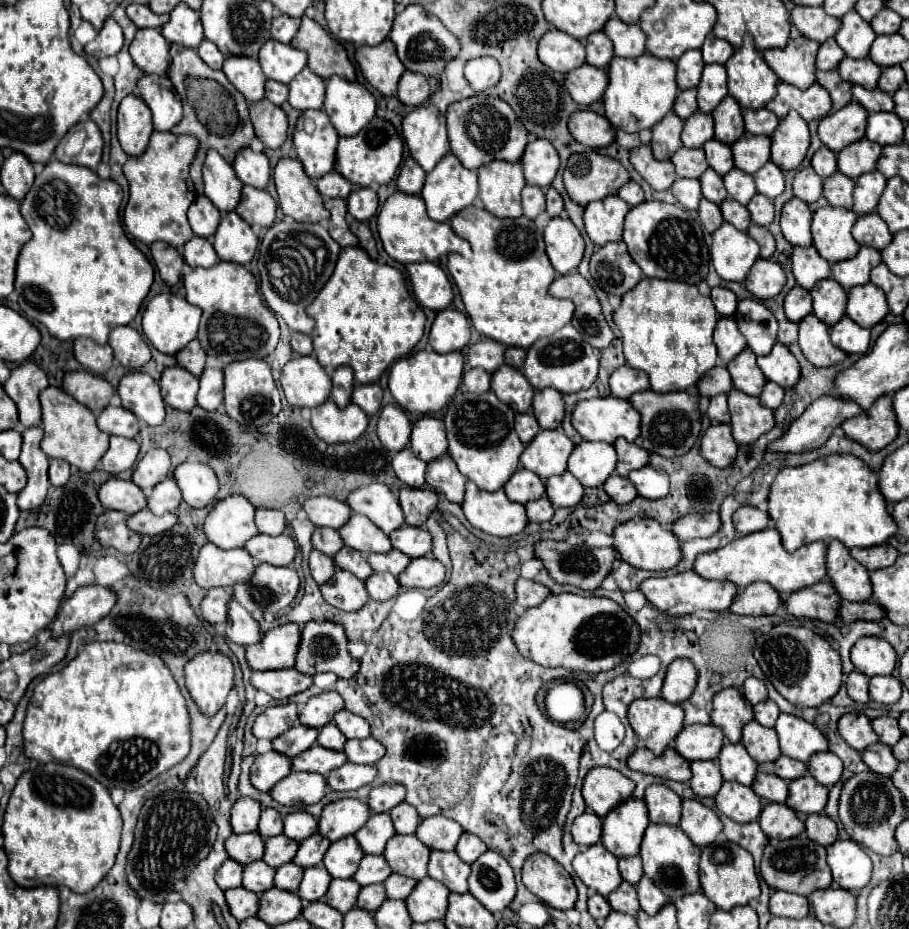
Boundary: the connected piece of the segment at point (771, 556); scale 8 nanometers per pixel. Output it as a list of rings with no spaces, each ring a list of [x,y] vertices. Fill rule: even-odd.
[[[766,528],[756,534],[752,532],[740,536],[730,544],[726,544],[724,548],[696,556],[694,572],[708,580],[728,580],[738,588],[762,580],[768,582],[776,592],[790,594],[824,580],[824,548],[826,548],[824,542],[812,542],[796,552],[786,552],[784,546],[780,544],[780,534],[776,532],[776,528]]]

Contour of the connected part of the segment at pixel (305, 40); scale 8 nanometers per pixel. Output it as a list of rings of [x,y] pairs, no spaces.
[[[302,18],[298,34],[290,42],[298,50],[308,52],[308,68],[320,78],[340,76],[344,80],[354,80],[356,70],[346,56],[346,50],[314,20]]]

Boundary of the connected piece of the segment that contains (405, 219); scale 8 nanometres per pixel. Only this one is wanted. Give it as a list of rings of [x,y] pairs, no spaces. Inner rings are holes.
[[[396,190],[382,206],[378,214],[378,234],[384,244],[384,250],[390,258],[410,264],[410,262],[438,262],[440,256],[446,256],[450,252],[470,256],[470,244],[456,236],[448,222],[434,222],[426,214],[426,206],[422,196],[408,196],[400,190]]]

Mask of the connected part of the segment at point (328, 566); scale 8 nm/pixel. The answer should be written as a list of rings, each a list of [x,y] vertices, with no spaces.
[[[318,550],[310,552],[310,572],[318,584],[324,584],[334,574],[334,570],[336,570],[336,566],[330,556],[324,556]]]

